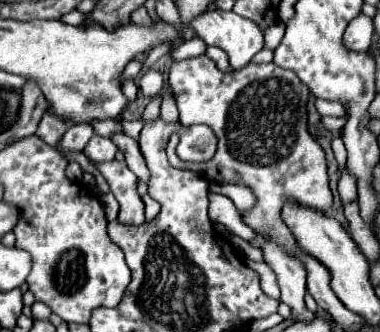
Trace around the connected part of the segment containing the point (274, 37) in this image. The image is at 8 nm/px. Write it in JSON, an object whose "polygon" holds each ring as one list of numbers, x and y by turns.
{"polygon":[[277,21,277,25,271,25,267,31,267,39,265,39,265,49,275,49,281,39,283,39,283,33,285,33,285,23,283,21]]}

